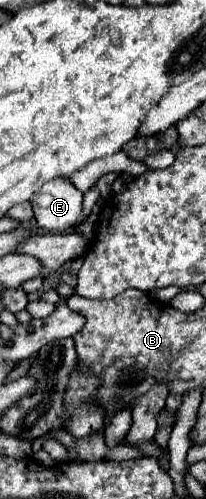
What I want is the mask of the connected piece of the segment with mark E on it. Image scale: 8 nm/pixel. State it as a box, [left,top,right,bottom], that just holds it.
[30,176,82,230]

